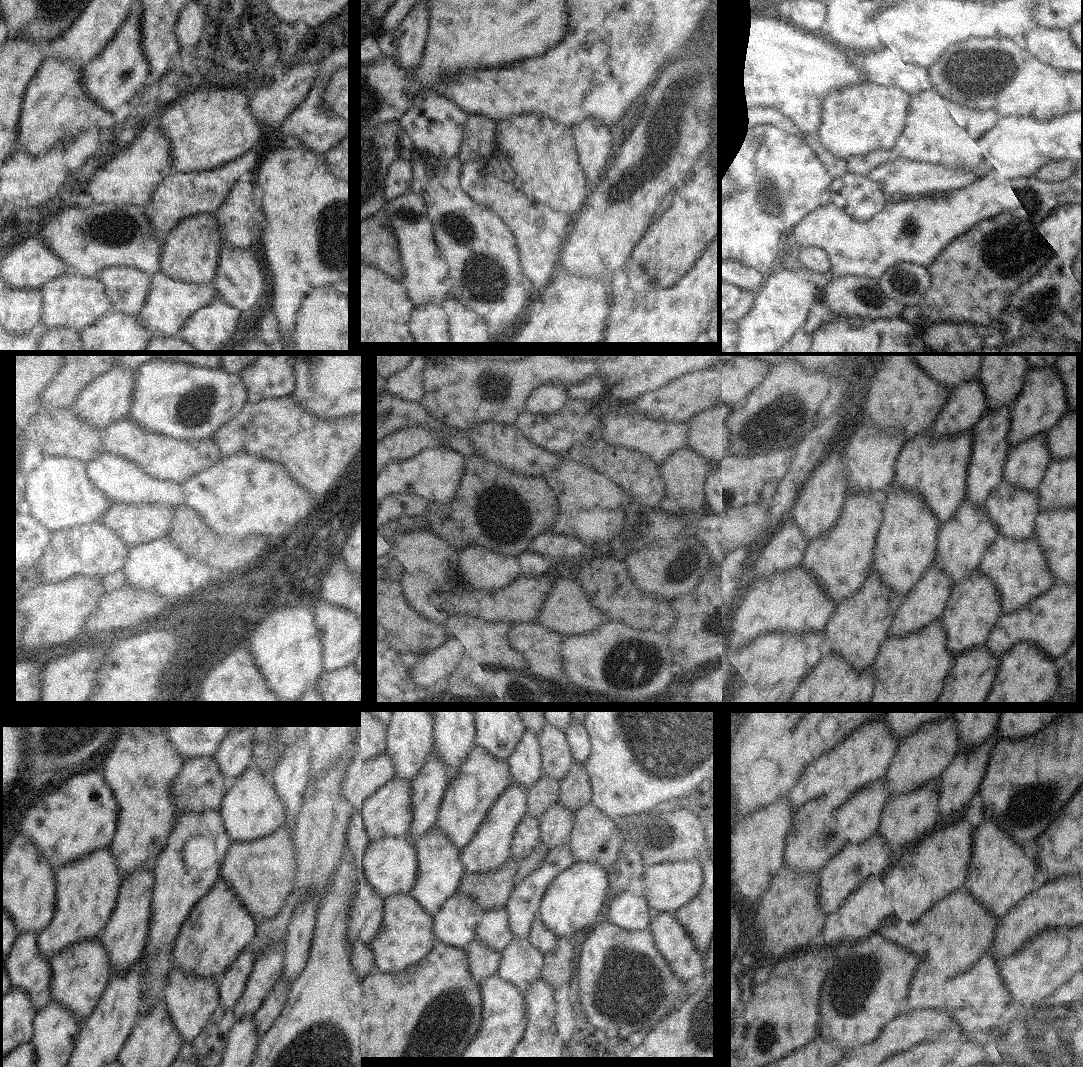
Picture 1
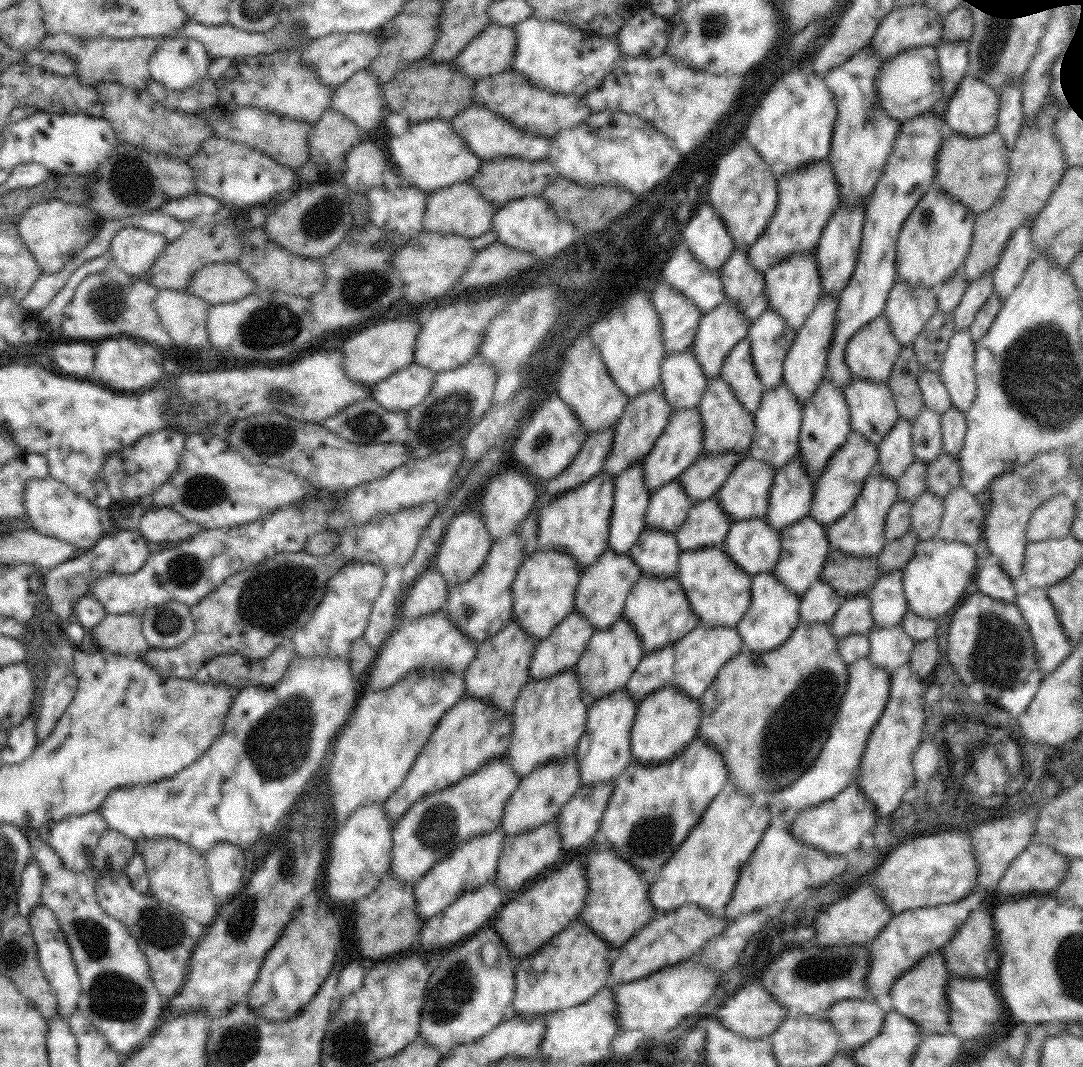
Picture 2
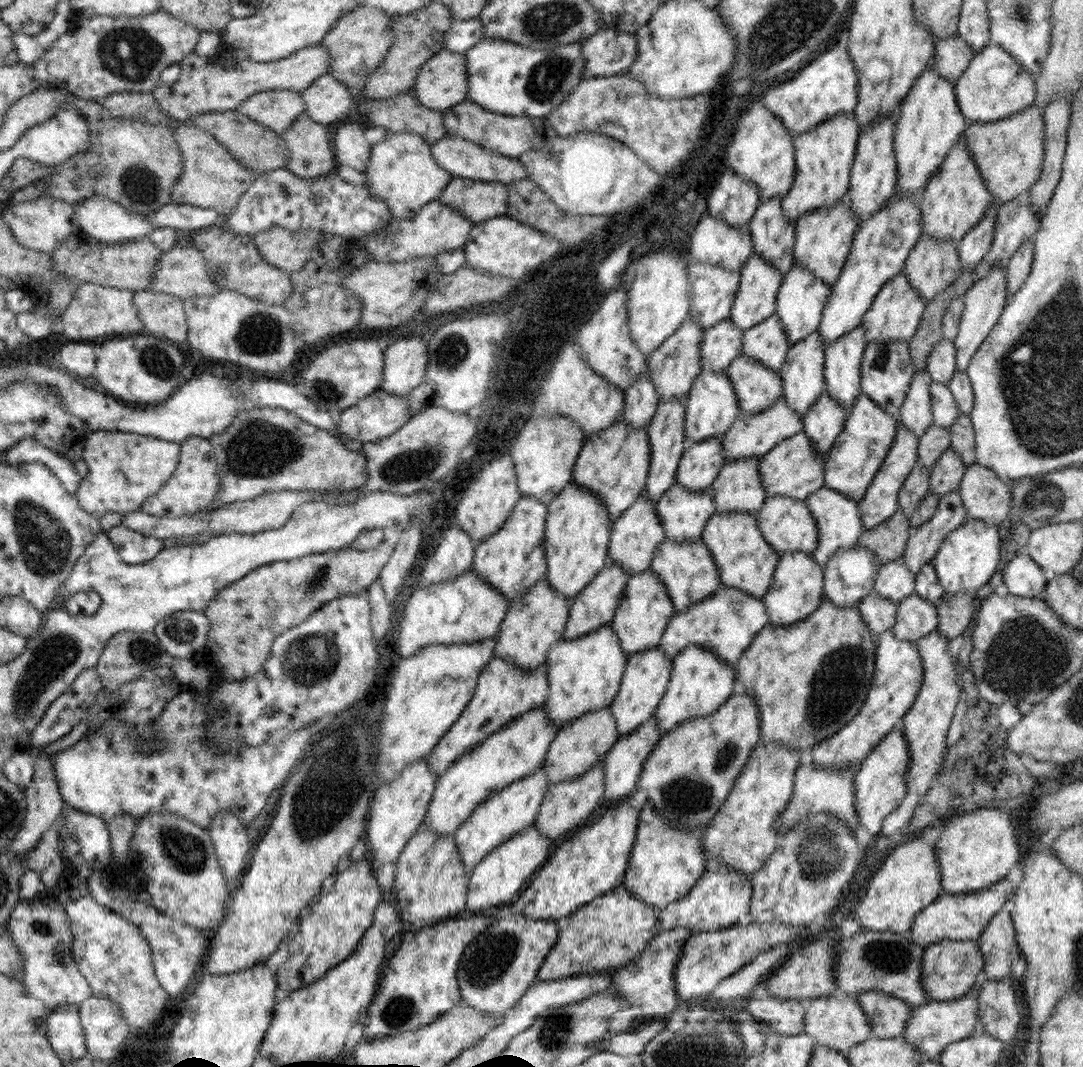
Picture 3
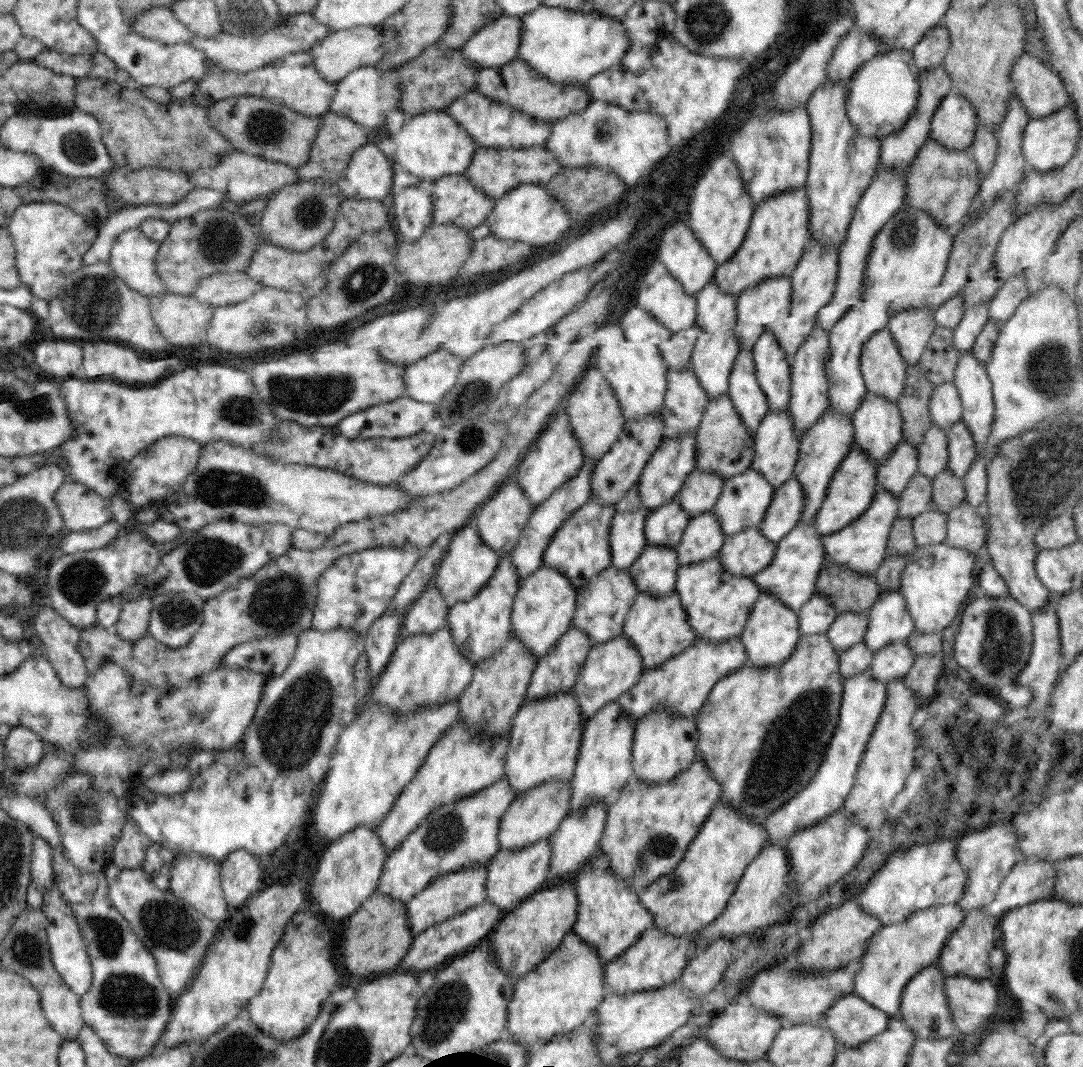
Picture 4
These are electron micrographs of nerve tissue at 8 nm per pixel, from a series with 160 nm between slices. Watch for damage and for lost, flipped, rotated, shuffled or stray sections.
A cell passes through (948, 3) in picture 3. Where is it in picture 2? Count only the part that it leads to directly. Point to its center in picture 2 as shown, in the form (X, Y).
(902, 29)

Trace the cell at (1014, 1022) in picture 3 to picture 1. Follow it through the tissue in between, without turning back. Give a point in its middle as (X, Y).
(239, 280)

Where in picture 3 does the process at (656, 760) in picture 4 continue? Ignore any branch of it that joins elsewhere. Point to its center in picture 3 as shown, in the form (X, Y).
(701, 683)

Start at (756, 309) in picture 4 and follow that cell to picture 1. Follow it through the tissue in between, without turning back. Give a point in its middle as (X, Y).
(80, 973)

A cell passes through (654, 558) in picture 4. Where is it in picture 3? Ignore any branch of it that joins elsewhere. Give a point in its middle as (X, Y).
(683, 514)

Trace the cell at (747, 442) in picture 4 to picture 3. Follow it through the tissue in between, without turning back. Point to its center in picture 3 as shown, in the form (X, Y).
(757, 387)

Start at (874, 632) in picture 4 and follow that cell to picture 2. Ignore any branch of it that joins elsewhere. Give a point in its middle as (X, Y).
(889, 606)

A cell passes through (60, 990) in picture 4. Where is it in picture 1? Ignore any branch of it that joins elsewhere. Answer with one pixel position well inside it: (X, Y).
(373, 242)

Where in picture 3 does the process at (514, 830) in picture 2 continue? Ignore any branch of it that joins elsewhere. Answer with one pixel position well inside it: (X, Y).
(576, 749)

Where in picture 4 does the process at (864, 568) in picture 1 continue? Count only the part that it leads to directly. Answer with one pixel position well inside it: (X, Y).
(481, 626)

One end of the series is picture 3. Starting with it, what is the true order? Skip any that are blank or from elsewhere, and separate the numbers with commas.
3, 1, 2, 4

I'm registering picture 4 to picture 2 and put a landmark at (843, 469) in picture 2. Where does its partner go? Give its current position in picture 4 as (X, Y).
(857, 467)

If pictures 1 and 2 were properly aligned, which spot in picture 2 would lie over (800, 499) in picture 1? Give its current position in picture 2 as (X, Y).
(457, 522)

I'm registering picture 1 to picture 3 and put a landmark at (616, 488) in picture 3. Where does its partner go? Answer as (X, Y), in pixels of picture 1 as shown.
(959, 465)

